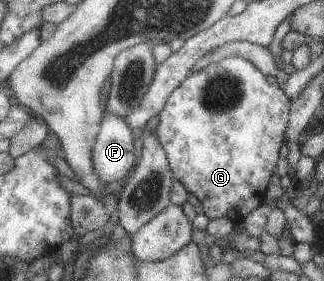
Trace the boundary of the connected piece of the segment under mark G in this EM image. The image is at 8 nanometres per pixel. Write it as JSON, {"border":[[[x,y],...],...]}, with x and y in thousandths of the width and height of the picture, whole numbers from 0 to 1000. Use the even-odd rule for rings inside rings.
{"border":[[[707,199],[688,206],[682,221],[651,224],[627,246],[602,253],[583,267],[515,349],[509,377],[497,388],[491,413],[491,441],[481,456],[481,480],[509,537],[525,601],[531,605],[531,633],[549,641],[571,662],[580,683],[605,698],[620,719],[627,758],[645,779],[670,772],[710,776],[722,794],[738,797],[756,769],[778,747],[787,747],[806,722],[818,719],[824,655],[846,623],[849,587],[861,569],[861,534],[880,512],[877,477],[883,466],[886,431],[892,427],[898,352],[880,335],[873,317],[855,299],[833,299],[821,270],[799,253],[772,217],[738,199]]]}

